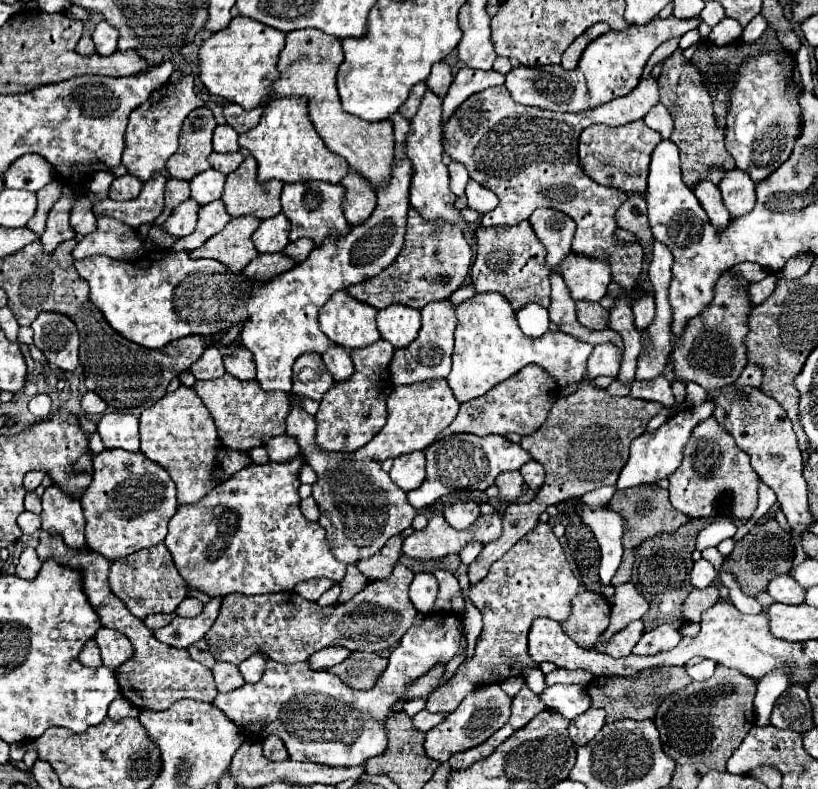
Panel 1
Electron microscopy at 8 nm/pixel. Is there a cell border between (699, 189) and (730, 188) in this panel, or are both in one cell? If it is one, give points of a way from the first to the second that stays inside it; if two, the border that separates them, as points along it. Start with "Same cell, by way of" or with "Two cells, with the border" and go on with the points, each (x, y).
Two cells, with the border (718, 185), (720, 193), (722, 194), (724, 205), (727, 207), (728, 213), (731, 213), (732, 219)

